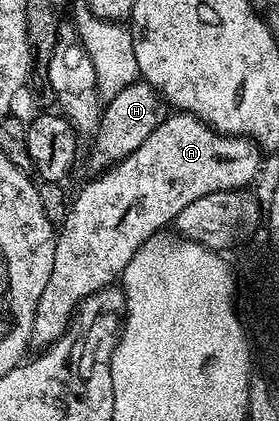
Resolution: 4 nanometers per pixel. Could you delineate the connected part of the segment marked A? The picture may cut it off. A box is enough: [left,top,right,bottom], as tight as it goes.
[30,111,263,347]

